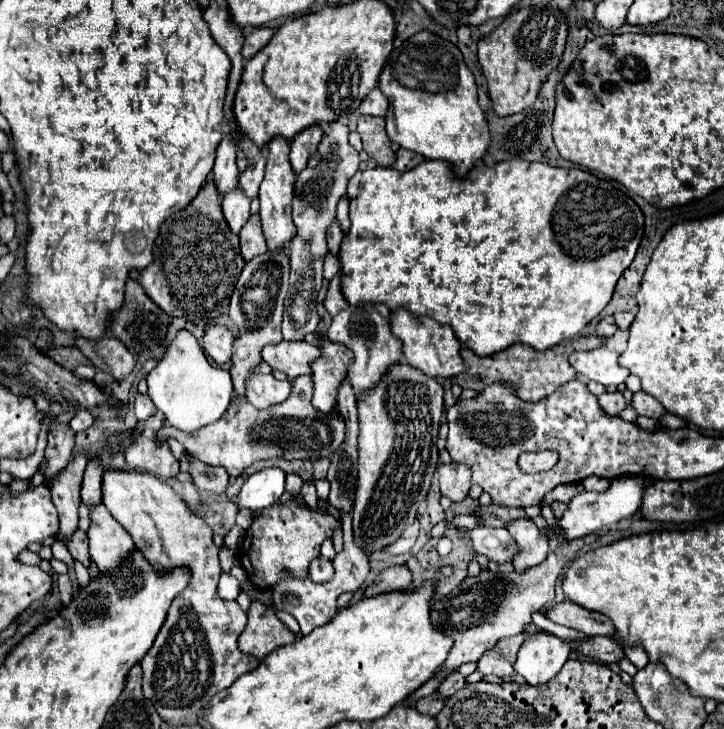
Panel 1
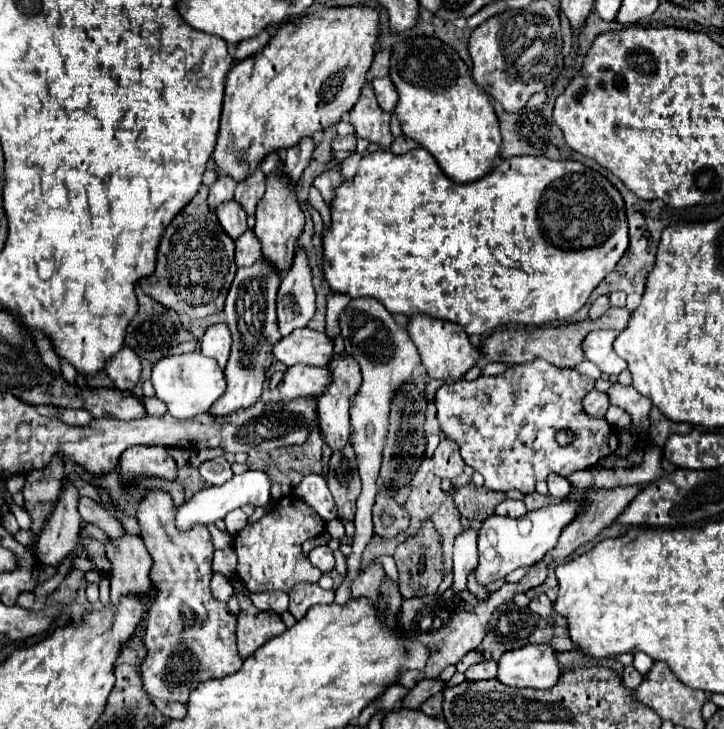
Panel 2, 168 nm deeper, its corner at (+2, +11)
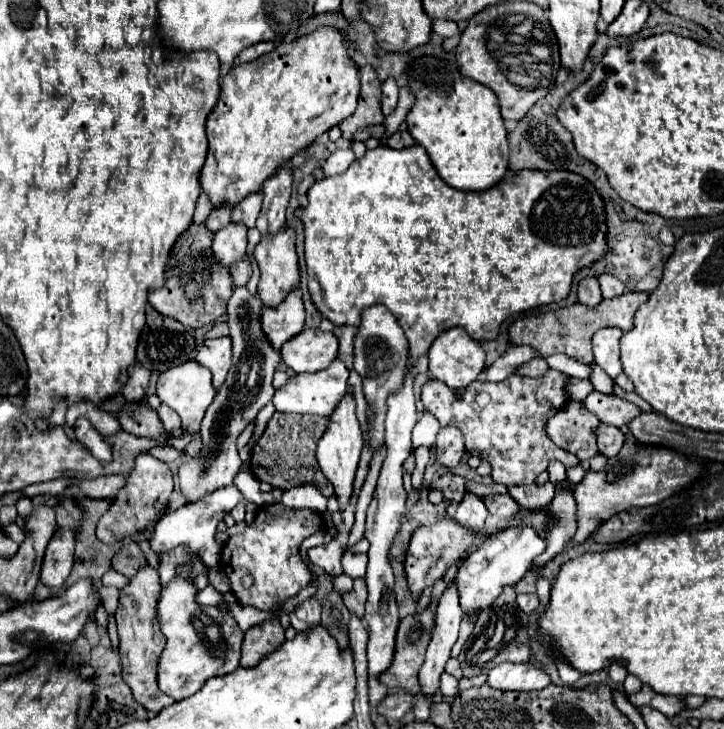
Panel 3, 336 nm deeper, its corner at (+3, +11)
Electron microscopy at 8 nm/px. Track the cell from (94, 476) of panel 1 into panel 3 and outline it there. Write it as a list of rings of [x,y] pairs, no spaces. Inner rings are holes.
[[[178,547],[160,555],[160,585],[166,587],[172,579],[176,579],[178,567],[184,563],[190,563],[190,577],[196,577],[200,573],[208,575],[208,567],[200,561],[198,553],[194,553],[190,547]]]

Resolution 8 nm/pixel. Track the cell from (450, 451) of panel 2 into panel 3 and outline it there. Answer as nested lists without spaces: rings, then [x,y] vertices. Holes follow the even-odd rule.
[[[454,425],[442,427],[436,437],[436,455],[438,455],[438,461],[442,467],[446,467],[446,469],[456,467],[466,455],[462,431],[454,429]]]

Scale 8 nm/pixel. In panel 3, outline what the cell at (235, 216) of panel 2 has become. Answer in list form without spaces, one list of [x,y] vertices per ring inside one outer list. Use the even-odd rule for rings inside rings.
[[[230,223],[228,227],[224,227],[214,235],[212,253],[220,265],[230,267],[232,263],[240,261],[246,255],[246,245],[248,245],[246,227]]]

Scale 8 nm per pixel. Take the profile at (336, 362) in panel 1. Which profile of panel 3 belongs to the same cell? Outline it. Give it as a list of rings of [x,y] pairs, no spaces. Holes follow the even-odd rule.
[[[348,389],[344,401],[330,415],[328,429],[322,435],[322,439],[318,443],[318,453],[316,453],[322,473],[328,477],[328,481],[334,487],[334,495],[338,499],[340,511],[344,511],[346,505],[350,503],[350,497],[354,491],[354,477],[356,477],[356,469],[358,469],[358,461],[360,461],[360,451],[362,451],[362,431],[360,431],[360,425],[356,419],[356,401],[352,397],[352,389]]]

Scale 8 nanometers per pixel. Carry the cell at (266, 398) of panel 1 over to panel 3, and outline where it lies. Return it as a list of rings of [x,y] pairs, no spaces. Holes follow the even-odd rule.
[[[334,359],[332,365],[324,371],[318,373],[300,373],[296,377],[290,377],[288,383],[280,389],[276,389],[276,395],[272,399],[276,411],[280,413],[310,413],[310,415],[320,415],[320,417],[330,417],[330,413],[338,407],[342,397],[346,395],[348,389],[348,375],[350,371],[340,359]]]

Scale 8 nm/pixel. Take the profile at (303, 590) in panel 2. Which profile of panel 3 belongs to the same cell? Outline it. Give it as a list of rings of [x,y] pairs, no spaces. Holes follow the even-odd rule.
[[[310,597],[306,599],[304,603],[300,603],[292,613],[290,613],[290,621],[292,621],[292,627],[298,631],[298,633],[308,633],[314,625],[320,623],[320,603]]]

